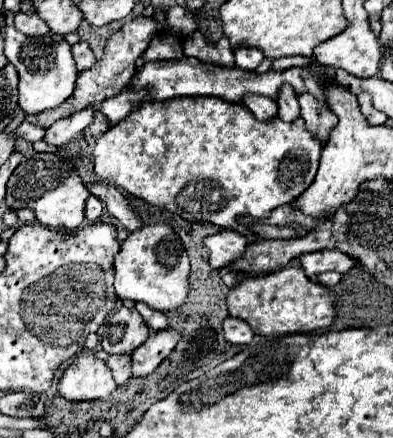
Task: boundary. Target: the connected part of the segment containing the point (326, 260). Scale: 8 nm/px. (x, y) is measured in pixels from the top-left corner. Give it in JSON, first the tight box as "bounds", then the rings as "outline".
{"bounds":[298,250,356,278],"outline":[[[322,250],[322,252],[312,252],[312,254],[302,254],[298,260],[308,278],[318,276],[322,272],[344,274],[356,264],[356,260],[352,260],[350,256],[346,256],[338,250]]]}

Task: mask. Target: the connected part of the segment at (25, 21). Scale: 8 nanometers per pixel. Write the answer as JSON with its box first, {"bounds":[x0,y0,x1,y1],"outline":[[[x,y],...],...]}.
{"bounds":[14,12,50,36],"outline":[[[18,12],[14,18],[14,26],[16,26],[16,30],[20,30],[26,36],[44,36],[50,32],[48,24],[44,24],[44,20],[40,20],[38,14]]]}

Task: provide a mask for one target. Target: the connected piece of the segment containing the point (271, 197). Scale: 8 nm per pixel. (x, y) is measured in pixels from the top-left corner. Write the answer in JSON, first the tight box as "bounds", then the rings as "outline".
{"bounds":[94,96,322,228],"outline":[[[198,96],[168,100],[164,104],[154,100],[144,102],[144,106],[134,110],[132,116],[126,116],[124,122],[118,122],[100,136],[94,146],[94,170],[104,182],[120,186],[152,206],[166,208],[186,220],[234,228],[234,218],[238,214],[248,214],[260,220],[268,218],[274,208],[294,202],[312,184],[320,152],[322,144],[304,128],[302,118],[292,124],[286,124],[280,118],[260,122],[242,104]]]}

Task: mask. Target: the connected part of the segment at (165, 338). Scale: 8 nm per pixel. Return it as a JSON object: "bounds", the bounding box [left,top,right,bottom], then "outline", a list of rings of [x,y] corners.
{"bounds":[132,330,180,378],"outline":[[[160,330],[150,334],[150,338],[132,352],[132,376],[142,378],[152,374],[160,362],[174,350],[180,334],[176,330]]]}

